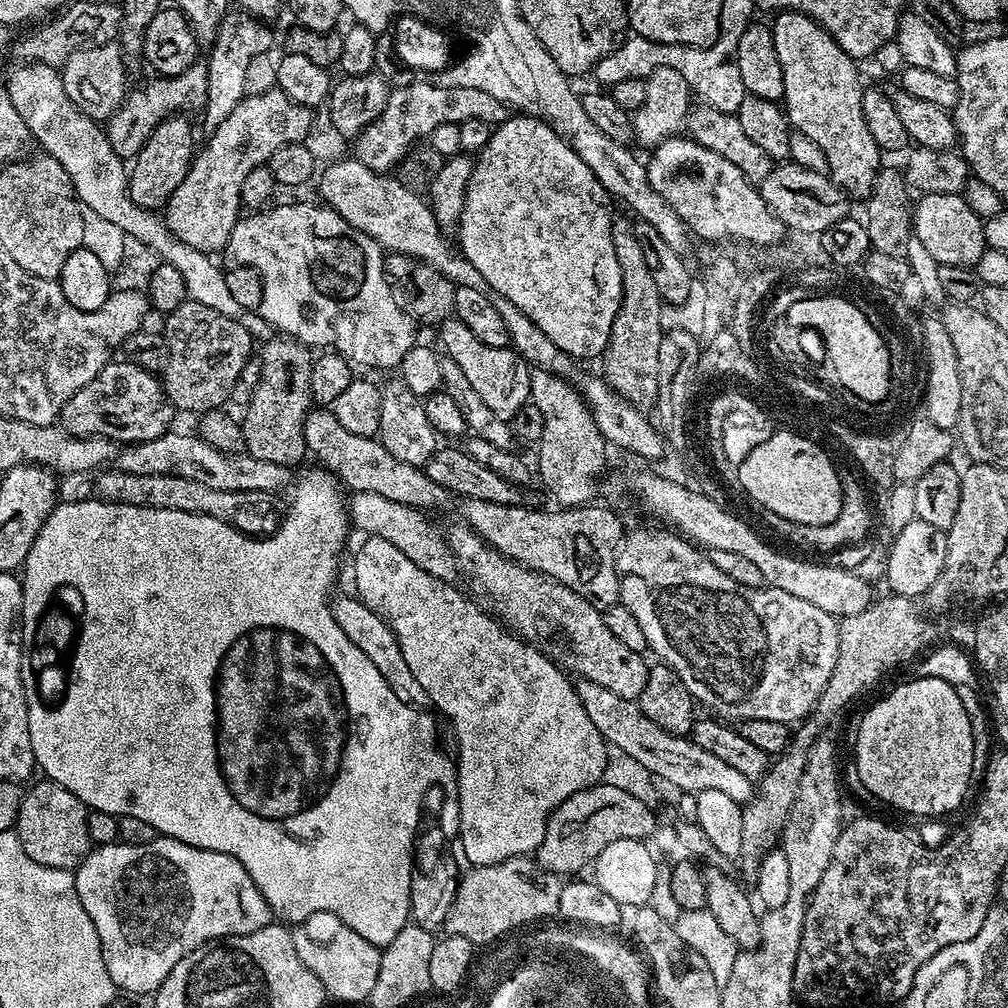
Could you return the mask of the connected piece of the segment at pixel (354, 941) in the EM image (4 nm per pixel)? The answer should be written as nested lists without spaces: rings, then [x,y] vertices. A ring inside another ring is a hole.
[[[343,926],[323,944],[312,936],[296,930],[292,932],[294,950],[298,950],[298,958],[302,958],[302,966],[322,982],[325,993],[336,1000],[345,1000],[348,1004],[367,1001],[374,990],[374,982],[378,982],[378,966],[380,965],[381,949],[377,945],[366,942],[362,934]]]

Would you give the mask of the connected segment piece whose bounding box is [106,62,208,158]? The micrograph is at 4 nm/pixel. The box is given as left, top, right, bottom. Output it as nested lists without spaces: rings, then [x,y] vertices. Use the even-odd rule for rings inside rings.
[[[193,63],[180,76],[152,79],[156,80],[150,81],[145,88],[136,88],[133,92],[131,89],[106,121],[108,140],[121,158],[135,157],[153,130],[169,116],[187,113],[187,108],[199,109],[208,101],[207,63]]]

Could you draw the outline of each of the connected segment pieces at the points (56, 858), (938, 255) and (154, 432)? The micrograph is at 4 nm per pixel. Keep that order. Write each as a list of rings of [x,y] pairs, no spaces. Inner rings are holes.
[[[40,778],[32,789],[29,787],[25,791],[14,831],[26,854],[30,854],[34,862],[51,868],[72,870],[88,857],[94,847],[88,829],[89,811],[88,805],[70,794],[70,790],[58,782]]]
[[[960,194],[921,195],[915,201],[912,213],[912,226],[918,242],[926,246],[930,258],[946,266],[962,266],[972,268],[978,258],[982,258],[984,249],[984,221],[970,206],[966,206]]]
[[[109,362],[105,364],[104,367],[100,369],[99,374],[91,377],[88,384],[86,386],[82,386],[82,390],[78,390],[78,394],[74,394],[74,398],[70,398],[70,400],[66,402],[58,417],[59,427],[65,428],[72,436],[105,436],[105,438],[113,442],[121,442],[120,440],[124,440],[123,443],[125,445],[141,444],[145,440],[154,440],[160,435],[166,435],[166,433],[173,427],[172,415],[174,415],[174,409],[172,407],[172,403],[168,401],[168,395],[164,392],[163,383],[161,383],[157,377],[155,380],[152,376],[155,375],[153,375],[149,369],[139,368],[138,365],[133,362],[127,362],[127,364],[115,364],[115,362]]]

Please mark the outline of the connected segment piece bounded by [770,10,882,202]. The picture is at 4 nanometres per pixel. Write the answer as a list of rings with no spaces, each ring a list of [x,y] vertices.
[[[783,10],[777,11],[775,16],[776,21],[771,21],[770,27],[774,34],[774,50],[778,50],[778,62],[782,62],[782,107],[788,113],[788,123],[795,131],[807,134],[818,142],[822,154],[826,154],[827,175],[843,192],[852,198],[857,196],[860,202],[867,201],[872,195],[876,174],[882,167],[882,153],[870,134],[870,126],[866,126],[866,118],[862,116],[865,85],[860,84],[857,61],[848,56],[846,50],[842,50],[842,46],[838,46],[838,42],[814,18],[801,12]]]

